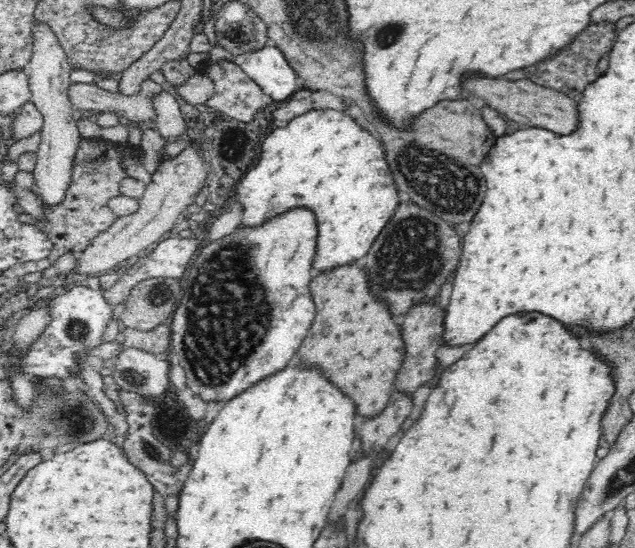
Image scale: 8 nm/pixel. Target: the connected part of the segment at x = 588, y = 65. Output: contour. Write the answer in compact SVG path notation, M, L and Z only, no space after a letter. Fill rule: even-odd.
M600 19L590 24L588 29L566 51L562 50L560 54L556 55L556 58L550 58L548 62L542 63L542 67L532 69L528 73L528 79L540 86L561 91L572 98L584 97L587 90L586 85L598 79L596 75L598 63L602 61L602 57L609 56L617 42L619 31L616 30L616 22L618 20Z

